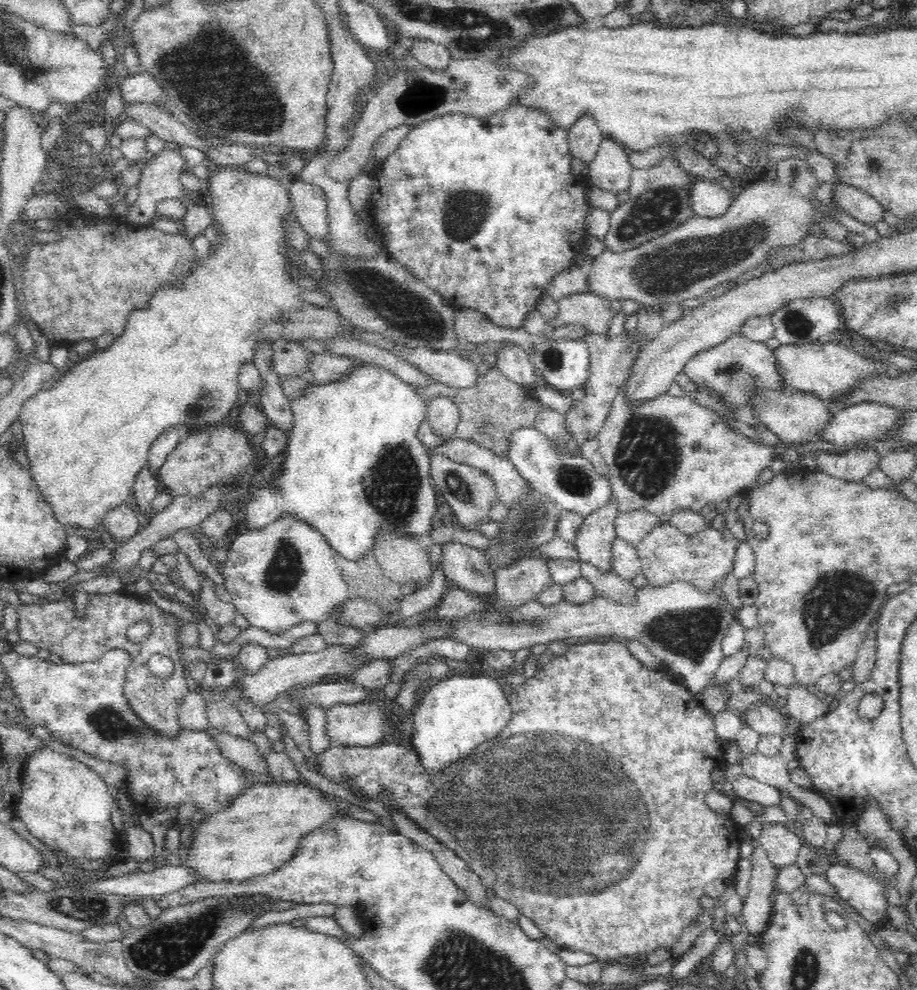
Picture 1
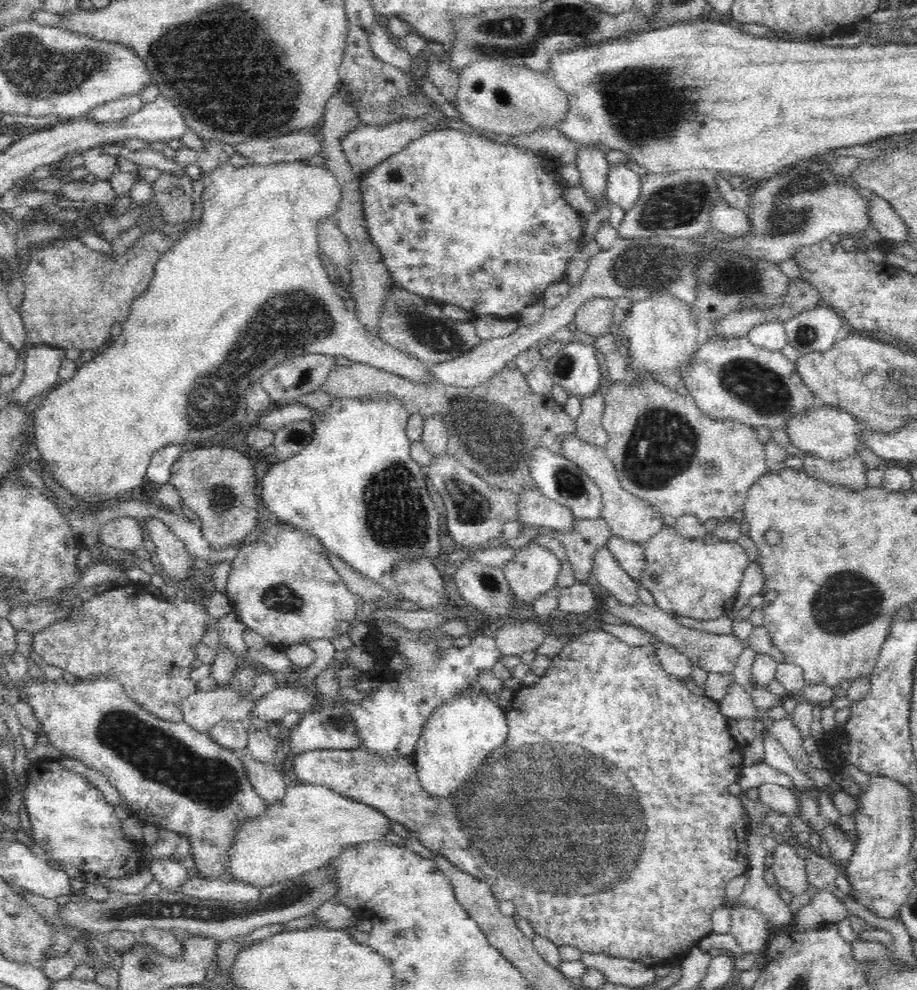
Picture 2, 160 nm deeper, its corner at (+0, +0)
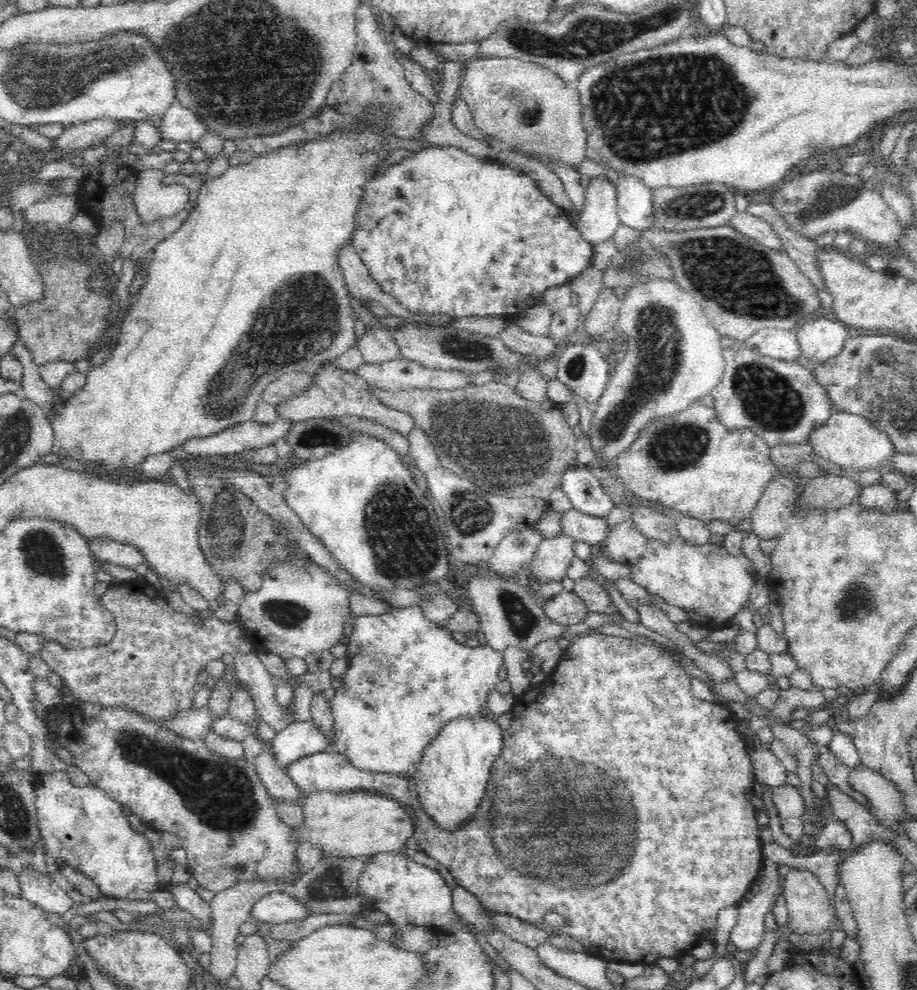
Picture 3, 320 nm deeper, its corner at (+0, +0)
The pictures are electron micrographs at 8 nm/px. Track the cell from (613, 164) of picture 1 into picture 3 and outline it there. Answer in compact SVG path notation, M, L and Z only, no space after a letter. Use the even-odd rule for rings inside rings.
M619 176L616 187L619 220L642 232L653 221L652 189L637 176Z

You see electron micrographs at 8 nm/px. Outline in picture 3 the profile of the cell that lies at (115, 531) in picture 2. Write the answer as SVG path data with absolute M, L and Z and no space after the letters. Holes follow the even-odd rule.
M107 536L88 539L88 544L98 566L99 562L108 562L108 564L134 568L145 560L145 556L137 546L127 542L116 542Z

